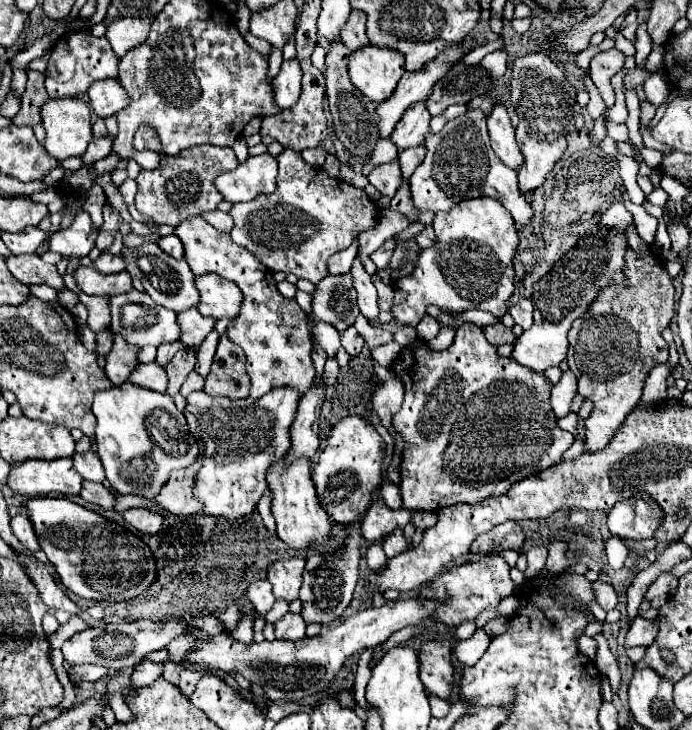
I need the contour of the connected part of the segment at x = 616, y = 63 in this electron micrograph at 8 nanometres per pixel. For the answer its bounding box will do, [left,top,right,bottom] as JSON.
[589,49,625,107]

